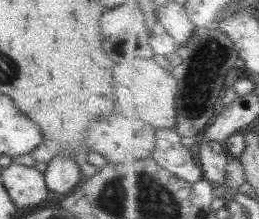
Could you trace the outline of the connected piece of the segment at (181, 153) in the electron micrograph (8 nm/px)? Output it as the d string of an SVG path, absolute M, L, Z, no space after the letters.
M176 127L156 130L157 148L152 157L175 176L188 180L191 184L204 178L196 152L183 146Z

